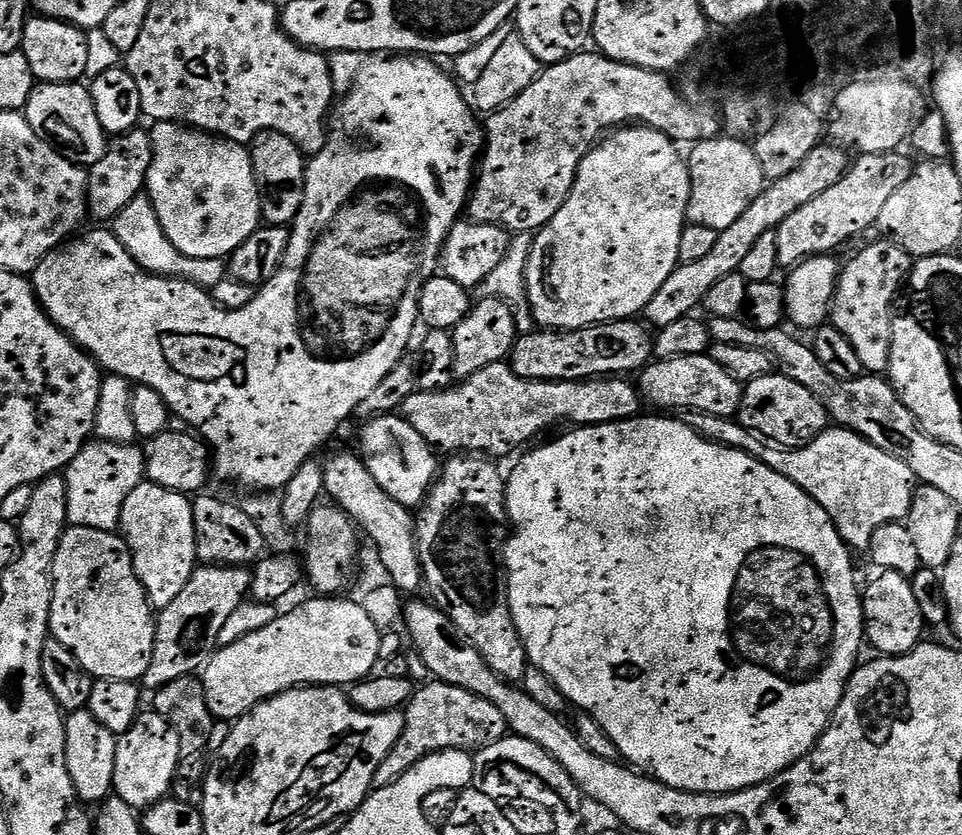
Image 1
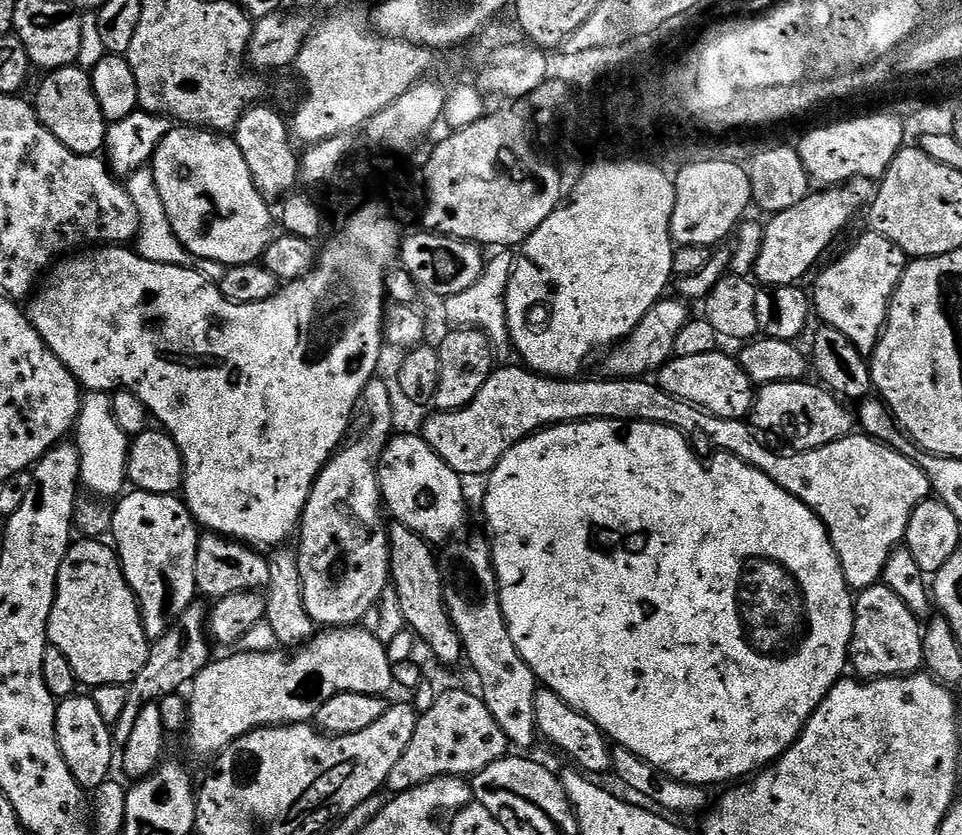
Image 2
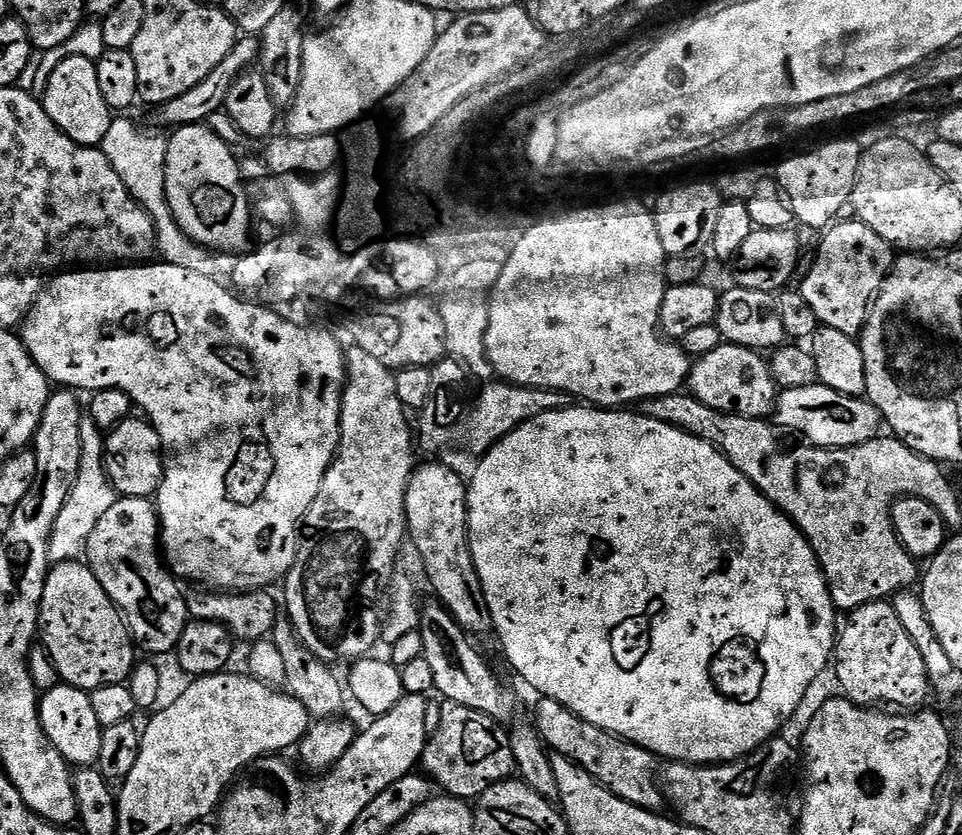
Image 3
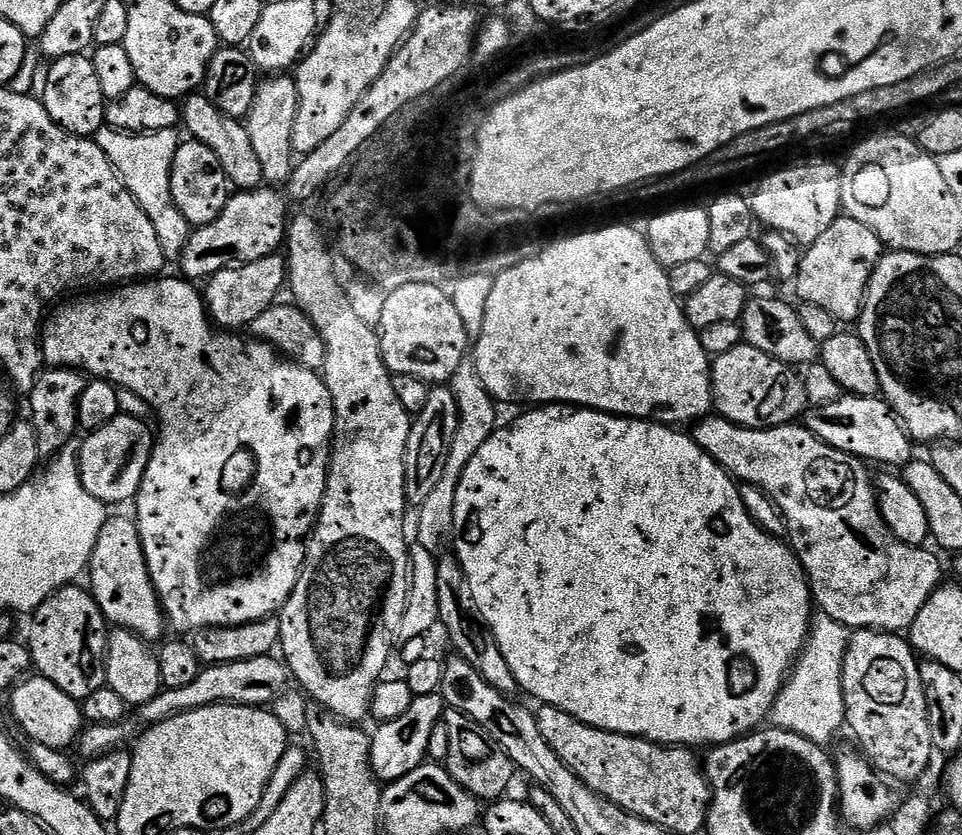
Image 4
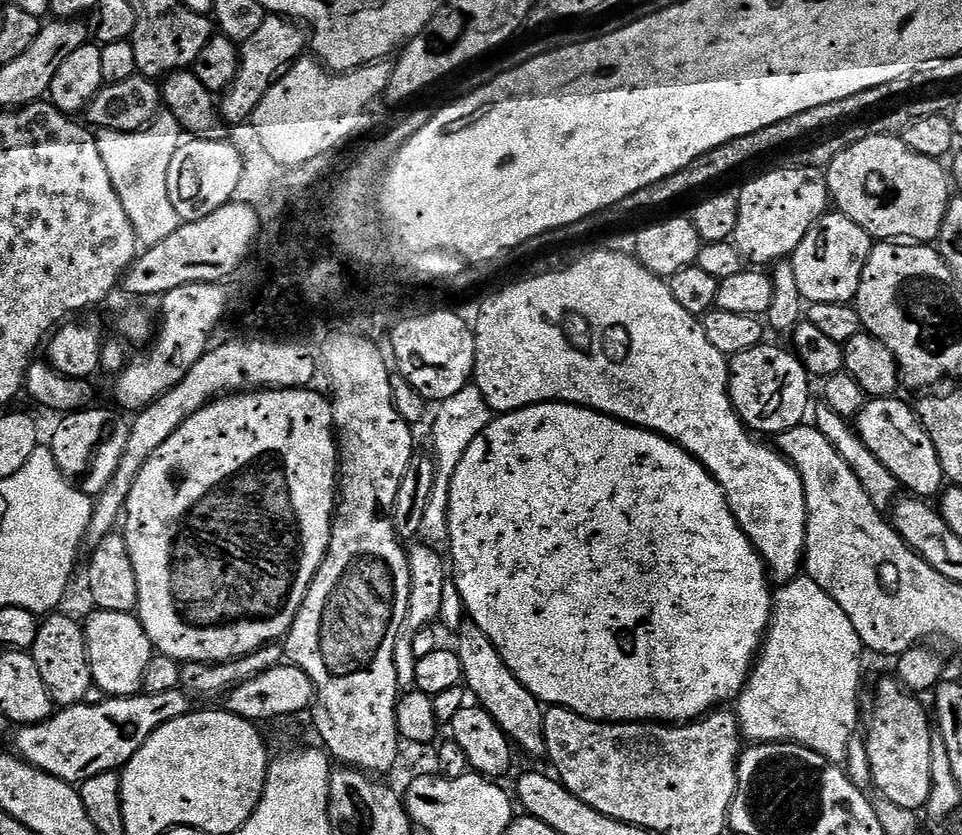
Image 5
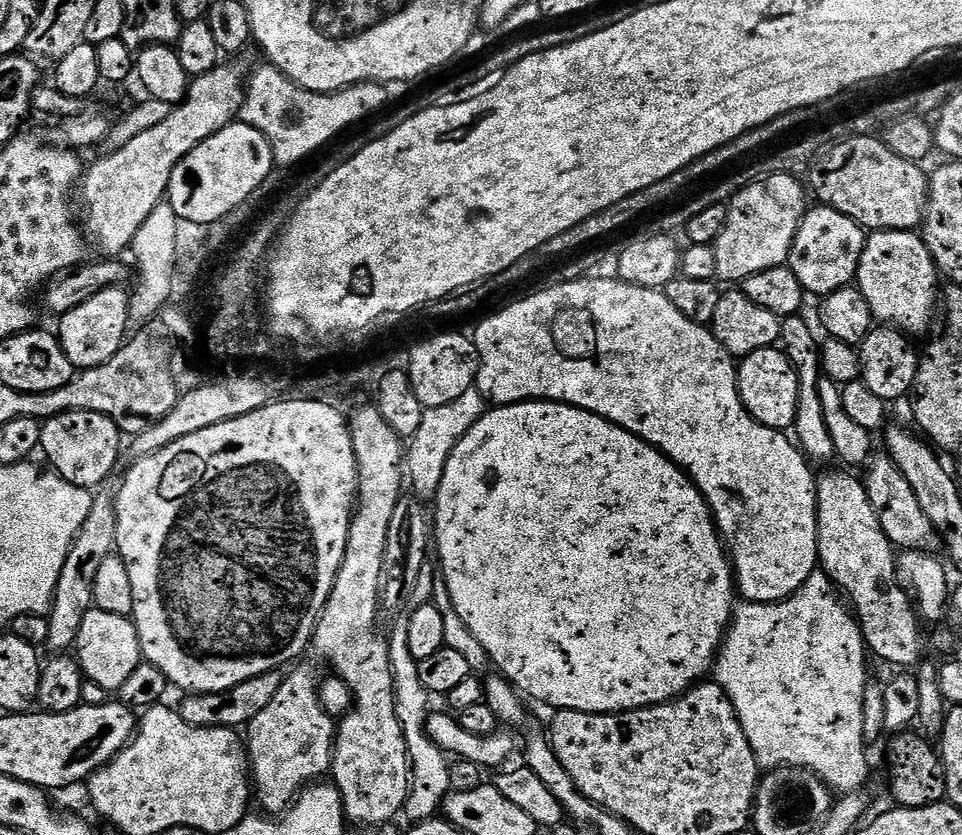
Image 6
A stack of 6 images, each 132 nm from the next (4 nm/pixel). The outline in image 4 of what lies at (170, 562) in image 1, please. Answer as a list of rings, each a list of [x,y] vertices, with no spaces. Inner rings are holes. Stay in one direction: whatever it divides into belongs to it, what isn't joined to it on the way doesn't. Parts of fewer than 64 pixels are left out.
[[[109,515],[108,521],[102,526],[102,534],[98,534],[98,542],[92,551],[92,563],[86,572],[89,577],[92,575],[91,594],[109,625],[125,628],[149,642],[159,641],[165,635],[164,608],[154,590],[154,582],[146,566],[146,554],[142,550],[142,538],[131,515]]]

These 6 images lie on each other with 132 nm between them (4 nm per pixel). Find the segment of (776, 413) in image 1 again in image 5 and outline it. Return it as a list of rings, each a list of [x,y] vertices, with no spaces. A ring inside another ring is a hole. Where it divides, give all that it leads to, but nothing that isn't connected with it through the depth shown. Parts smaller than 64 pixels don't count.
[[[872,398],[865,403],[860,415],[855,417],[856,433],[870,446],[870,451],[898,478],[905,489],[908,488],[913,497],[936,498],[945,487],[942,462],[938,462],[938,450],[934,450],[934,442],[930,442],[930,434],[916,417],[916,409],[911,403],[901,398]]]

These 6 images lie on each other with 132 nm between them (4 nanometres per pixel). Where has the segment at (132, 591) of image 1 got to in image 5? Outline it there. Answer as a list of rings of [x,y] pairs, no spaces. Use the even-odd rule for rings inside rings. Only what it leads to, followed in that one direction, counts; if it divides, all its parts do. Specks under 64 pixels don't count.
[[[49,615],[39,625],[30,654],[34,658],[34,666],[38,666],[38,674],[42,674],[42,682],[46,682],[46,690],[53,705],[69,708],[75,704],[83,704],[86,690],[90,690],[94,685],[86,650],[84,625],[79,619],[71,620],[68,616],[60,615]]]

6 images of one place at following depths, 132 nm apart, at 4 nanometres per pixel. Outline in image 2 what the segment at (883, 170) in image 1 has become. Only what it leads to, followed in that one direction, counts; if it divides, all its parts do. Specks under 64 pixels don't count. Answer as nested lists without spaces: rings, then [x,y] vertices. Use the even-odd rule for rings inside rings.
[[[871,179],[848,180],[844,184],[809,191],[798,206],[782,210],[764,224],[762,250],[758,250],[758,262],[754,273],[757,285],[765,289],[796,284],[820,260],[820,255],[836,240],[836,235],[848,224],[851,216],[865,211],[876,195],[876,184]]]

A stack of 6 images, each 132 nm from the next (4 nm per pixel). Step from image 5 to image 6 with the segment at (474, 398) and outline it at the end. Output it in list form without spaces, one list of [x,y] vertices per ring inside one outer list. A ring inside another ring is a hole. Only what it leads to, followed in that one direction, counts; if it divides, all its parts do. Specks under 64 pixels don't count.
[[[475,386],[466,390],[466,394],[454,398],[454,402],[446,402],[446,406],[424,409],[418,431],[406,444],[406,476],[410,484],[412,480],[411,491],[421,501],[435,501],[438,486],[442,486],[442,474],[446,470],[446,462],[454,446],[462,442],[462,438],[472,429],[474,422],[481,420],[485,411],[486,401],[480,389]]]

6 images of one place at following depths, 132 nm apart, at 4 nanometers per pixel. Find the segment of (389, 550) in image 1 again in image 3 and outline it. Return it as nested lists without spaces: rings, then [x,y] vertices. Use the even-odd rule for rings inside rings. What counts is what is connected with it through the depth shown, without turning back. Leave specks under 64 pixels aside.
[[[439,602],[423,605],[420,608],[420,627],[422,646],[426,662],[430,662],[434,673],[434,689],[444,700],[458,702],[458,706],[470,706],[490,718],[501,722],[507,721],[508,708],[504,705],[504,688],[498,677],[492,673],[484,656],[475,648],[473,637],[458,626],[444,605]]]

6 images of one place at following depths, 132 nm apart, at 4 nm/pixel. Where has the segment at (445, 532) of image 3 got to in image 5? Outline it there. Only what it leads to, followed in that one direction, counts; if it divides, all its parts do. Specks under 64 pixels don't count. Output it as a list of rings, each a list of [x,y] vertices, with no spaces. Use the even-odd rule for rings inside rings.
[[[473,620],[463,621],[458,637],[460,641],[454,644],[454,651],[462,662],[463,683],[471,695],[472,692],[476,695],[475,703],[488,711],[490,718],[498,722],[500,729],[519,751],[521,748],[528,756],[543,757],[546,753],[546,734],[544,708],[540,701],[534,694],[530,694],[530,690],[526,690],[526,686],[522,686],[522,682],[518,682],[518,678],[514,678],[510,666],[502,662],[502,654],[498,654],[494,642],[482,634]]]

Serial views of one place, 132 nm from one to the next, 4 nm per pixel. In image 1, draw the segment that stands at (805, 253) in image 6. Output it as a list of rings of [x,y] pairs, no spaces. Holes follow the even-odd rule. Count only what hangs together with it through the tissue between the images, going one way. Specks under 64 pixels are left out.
[[[886,239],[875,244],[864,244],[861,249],[848,265],[844,264],[839,269],[839,280],[832,298],[830,324],[843,334],[850,346],[854,346],[854,354],[858,354],[858,362],[862,362],[865,373],[884,374],[887,373],[890,362],[894,301],[907,281],[914,260],[906,254],[906,250],[894,246]]]

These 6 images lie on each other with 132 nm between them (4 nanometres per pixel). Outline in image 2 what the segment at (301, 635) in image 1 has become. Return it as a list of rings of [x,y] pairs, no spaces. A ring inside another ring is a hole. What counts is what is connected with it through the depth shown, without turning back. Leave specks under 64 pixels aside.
[[[363,626],[324,628],[295,650],[277,650],[250,654],[233,651],[232,656],[213,659],[190,685],[188,702],[188,748],[196,756],[215,757],[238,738],[259,728],[275,728],[285,724],[306,724],[315,721],[318,710],[334,694],[353,692],[384,696],[393,691],[392,663],[387,647]]]

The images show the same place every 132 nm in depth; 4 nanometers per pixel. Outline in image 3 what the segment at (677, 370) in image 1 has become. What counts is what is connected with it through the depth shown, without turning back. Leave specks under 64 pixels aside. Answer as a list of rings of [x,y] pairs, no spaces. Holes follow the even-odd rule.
[[[722,342],[718,346],[718,350],[710,350],[710,354],[699,357],[693,363],[692,370],[688,374],[687,387],[696,399],[719,412],[728,412],[732,416],[749,416],[755,420],[771,417],[776,410],[778,389],[772,377],[769,361],[765,357],[763,360],[760,356],[763,355],[751,348],[743,348],[740,344]]]

